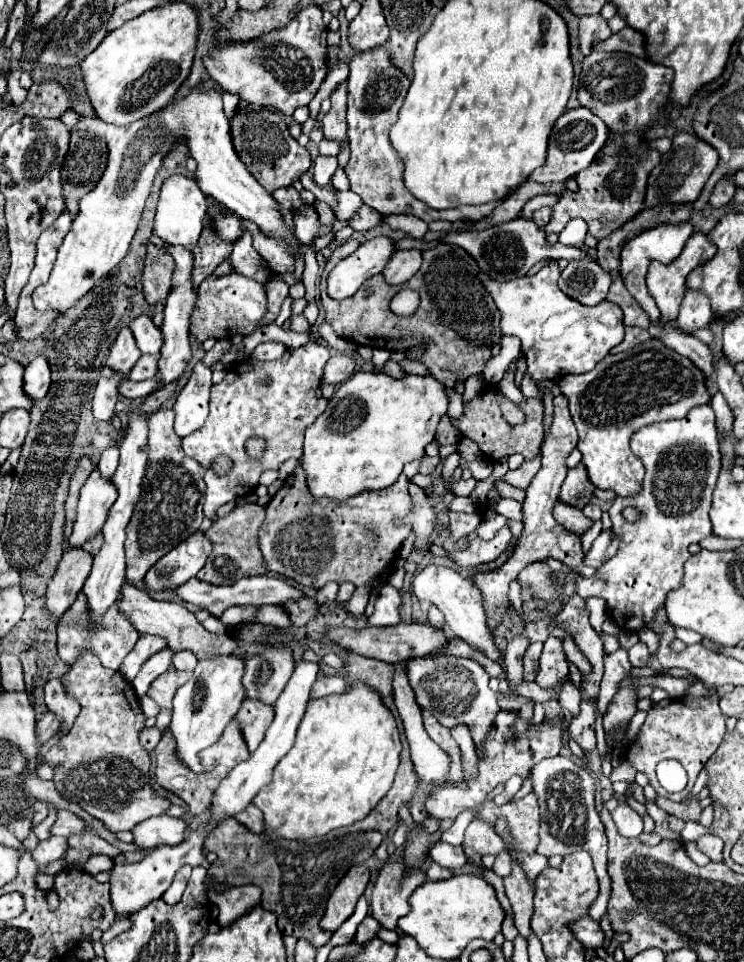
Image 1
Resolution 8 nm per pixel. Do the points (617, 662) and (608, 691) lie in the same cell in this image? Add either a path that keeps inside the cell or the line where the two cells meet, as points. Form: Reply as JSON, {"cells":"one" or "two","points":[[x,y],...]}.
{"cells":"one","points":[[609,676]]}

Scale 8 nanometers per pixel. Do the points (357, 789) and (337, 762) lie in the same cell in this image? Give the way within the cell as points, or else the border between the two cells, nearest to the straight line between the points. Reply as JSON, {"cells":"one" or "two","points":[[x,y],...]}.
{"cells":"one","points":[[351,774]]}

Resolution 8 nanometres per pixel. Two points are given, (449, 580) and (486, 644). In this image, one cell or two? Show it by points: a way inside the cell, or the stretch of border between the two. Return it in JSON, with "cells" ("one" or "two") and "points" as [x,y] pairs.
{"cells":"one","points":[[457,608]]}

